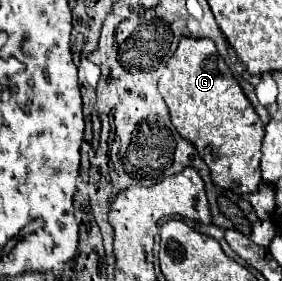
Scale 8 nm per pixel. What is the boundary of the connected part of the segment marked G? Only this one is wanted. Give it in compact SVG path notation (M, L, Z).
M184 36L178 50L168 60L158 80L158 88L170 108L174 128L196 146L198 154L212 170L214 184L236 194L256 192L262 182L260 148L264 126L240 84L228 70L224 58L218 54L216 44L208 38Z

